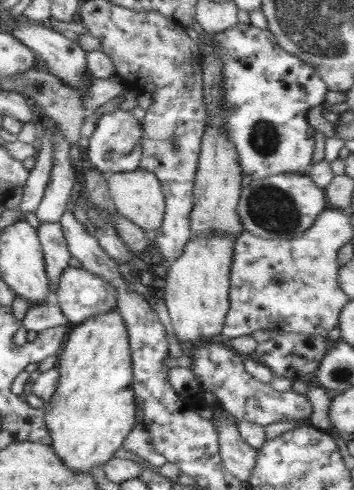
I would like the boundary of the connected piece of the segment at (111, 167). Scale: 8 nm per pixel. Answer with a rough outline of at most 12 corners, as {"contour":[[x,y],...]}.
{"contour":[[117,107],[96,120],[88,159],[100,173],[137,171],[142,125]]}

